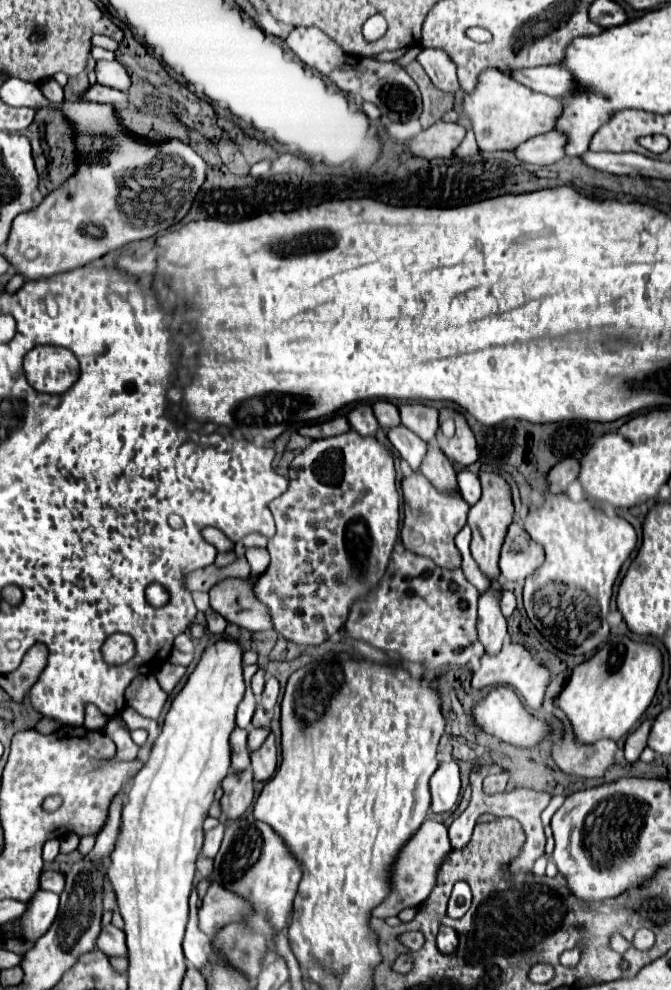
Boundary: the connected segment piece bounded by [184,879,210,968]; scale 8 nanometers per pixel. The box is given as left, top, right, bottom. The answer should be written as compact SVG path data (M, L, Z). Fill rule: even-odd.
M194 881L193 889L189 898L190 920L186 926L186 936L184 936L184 954L188 958L188 962L192 962L196 968L204 968L206 966L206 946L210 944L210 938L198 928L198 895L196 892L196 883Z

